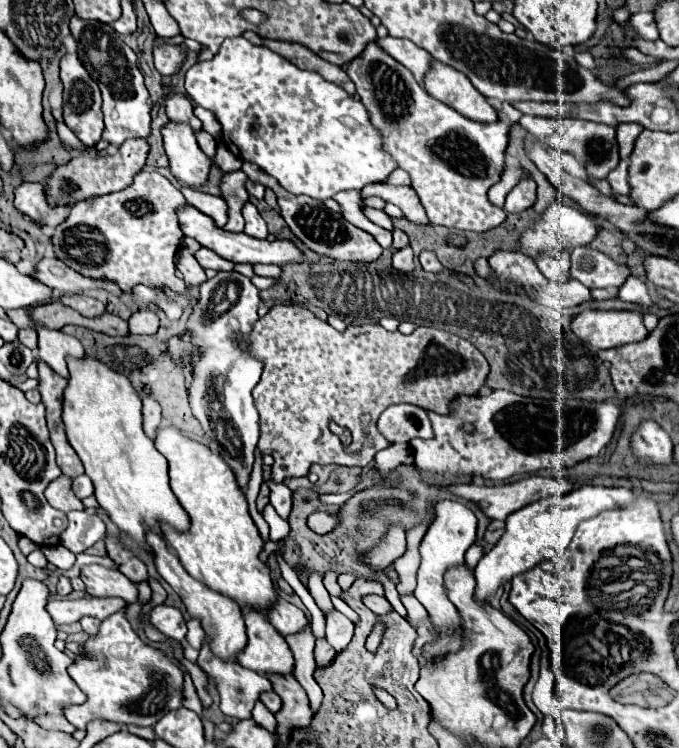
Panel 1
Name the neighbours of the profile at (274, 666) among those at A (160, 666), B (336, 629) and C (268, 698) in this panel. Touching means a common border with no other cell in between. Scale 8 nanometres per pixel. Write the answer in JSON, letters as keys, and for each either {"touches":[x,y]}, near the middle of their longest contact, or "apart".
{"A":"apart","B":"apart","C":"apart"}

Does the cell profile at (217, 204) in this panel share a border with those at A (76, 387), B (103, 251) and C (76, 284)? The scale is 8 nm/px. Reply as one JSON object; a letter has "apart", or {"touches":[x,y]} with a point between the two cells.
{"A":"apart","B":{"touches":[183,196]},"C":"apart"}

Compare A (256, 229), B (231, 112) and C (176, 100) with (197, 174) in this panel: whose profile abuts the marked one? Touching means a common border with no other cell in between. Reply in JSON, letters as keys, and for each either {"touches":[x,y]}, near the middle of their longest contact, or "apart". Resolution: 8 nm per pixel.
{"A":"apart","B":"apart","C":{"touches":[183,124]}}

